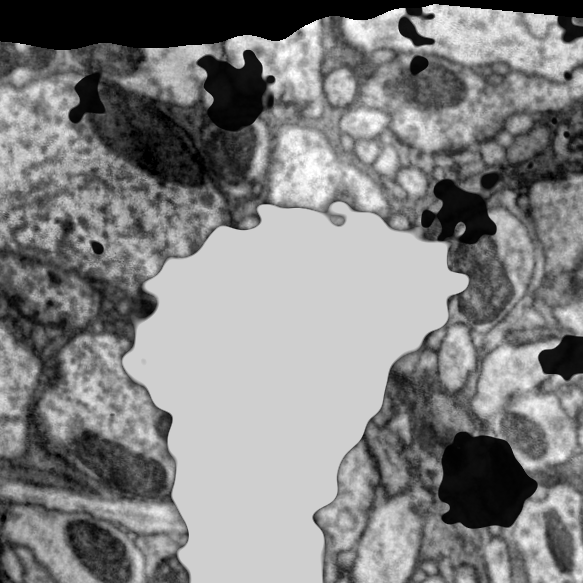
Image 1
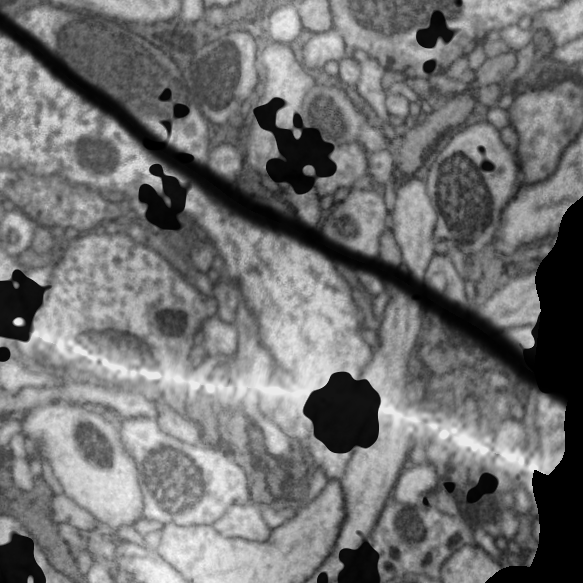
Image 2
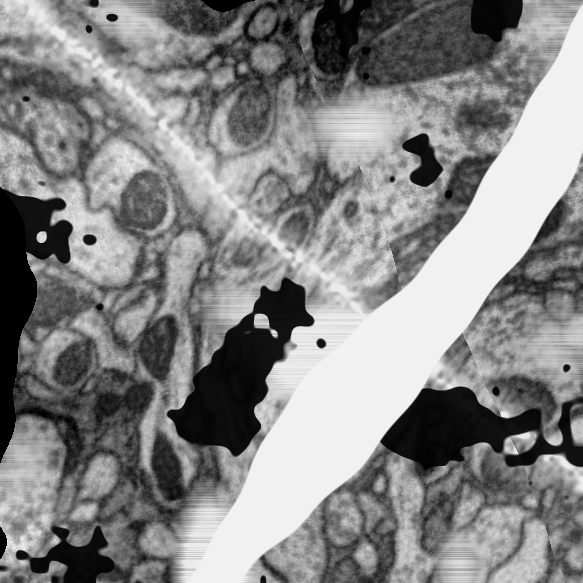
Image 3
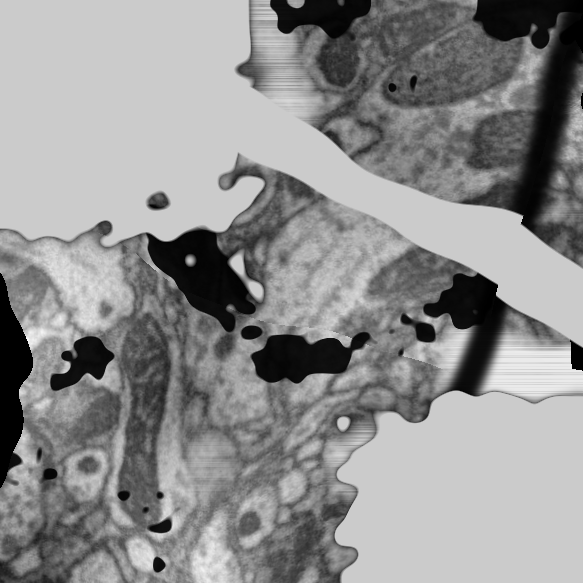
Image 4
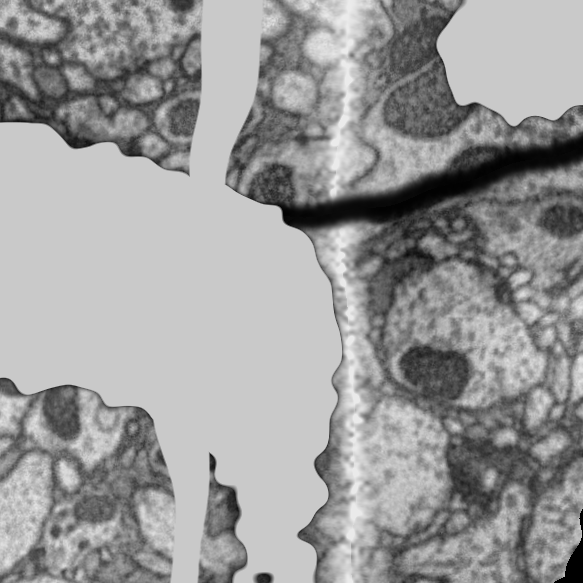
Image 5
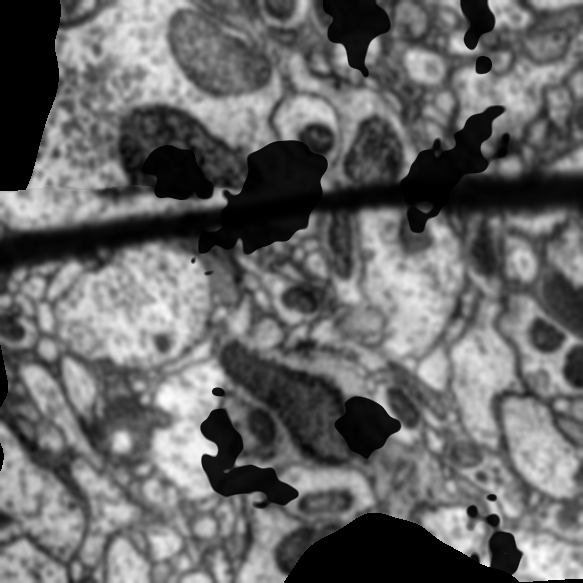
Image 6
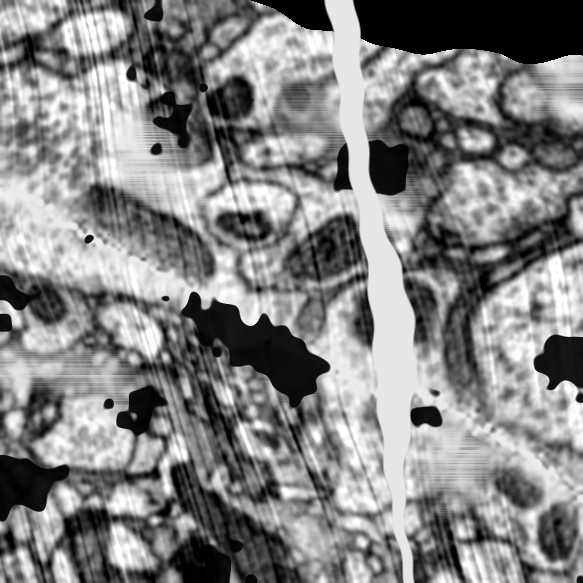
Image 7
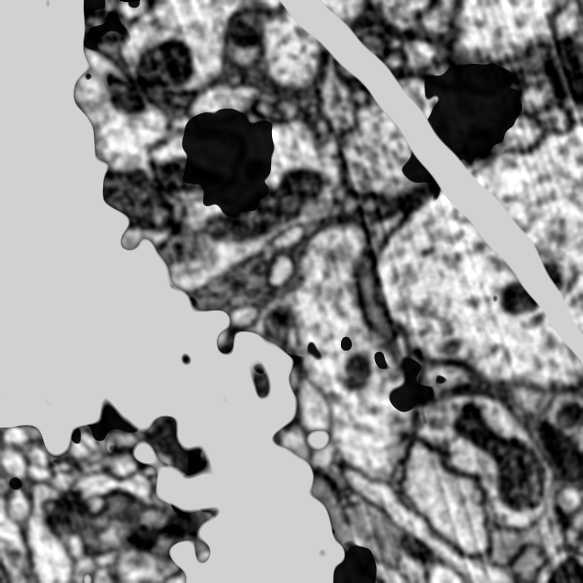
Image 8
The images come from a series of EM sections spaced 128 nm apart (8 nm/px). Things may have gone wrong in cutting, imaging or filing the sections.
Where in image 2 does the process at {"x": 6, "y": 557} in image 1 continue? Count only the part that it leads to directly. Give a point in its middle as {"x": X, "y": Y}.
{"x": 21, "y": 476}

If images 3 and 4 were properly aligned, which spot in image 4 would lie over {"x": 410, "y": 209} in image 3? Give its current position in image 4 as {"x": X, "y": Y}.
{"x": 402, "y": 262}

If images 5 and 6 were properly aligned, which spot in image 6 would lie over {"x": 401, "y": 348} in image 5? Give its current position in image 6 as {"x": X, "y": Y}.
{"x": 204, "y": 319}

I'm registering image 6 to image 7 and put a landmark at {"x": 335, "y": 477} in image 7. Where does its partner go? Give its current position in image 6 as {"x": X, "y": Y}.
{"x": 370, "y": 325}

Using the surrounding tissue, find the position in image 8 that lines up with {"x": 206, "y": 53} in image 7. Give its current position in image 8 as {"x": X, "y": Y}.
{"x": 149, "y": 12}

